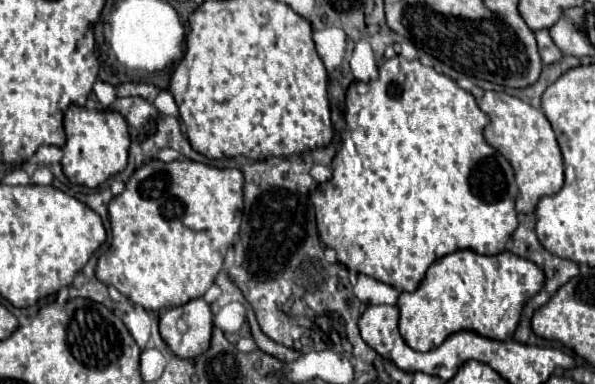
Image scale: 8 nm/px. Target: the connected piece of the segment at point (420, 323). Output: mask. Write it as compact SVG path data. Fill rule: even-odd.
M469 249L449 253L427 269L417 291L399 295L399 333L415 351L435 349L457 331L473 331L497 341L511 339L525 299L541 289L543 279L535 263L509 251L493 257Z

